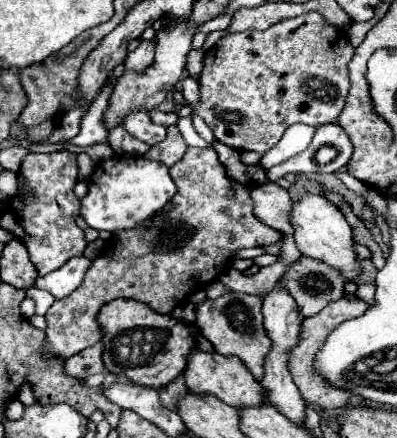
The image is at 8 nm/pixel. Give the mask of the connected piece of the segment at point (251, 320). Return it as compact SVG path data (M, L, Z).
M224 292L224 296L214 300L208 298L196 308L196 328L200 330L200 334L214 344L218 354L238 356L256 380L262 380L262 362L266 352L270 350L270 340L262 326L260 302L262 300L252 294Z

